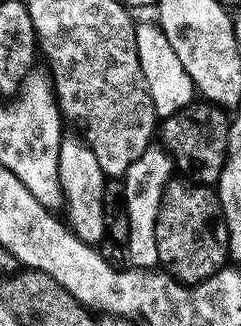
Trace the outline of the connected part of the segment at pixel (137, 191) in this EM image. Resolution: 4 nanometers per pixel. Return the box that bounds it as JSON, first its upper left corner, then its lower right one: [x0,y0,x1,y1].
[122,146,174,270]

